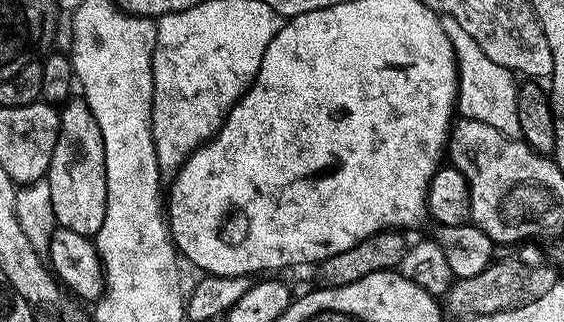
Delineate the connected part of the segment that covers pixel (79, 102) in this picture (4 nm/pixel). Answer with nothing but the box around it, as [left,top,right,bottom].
[46,96,106,238]

